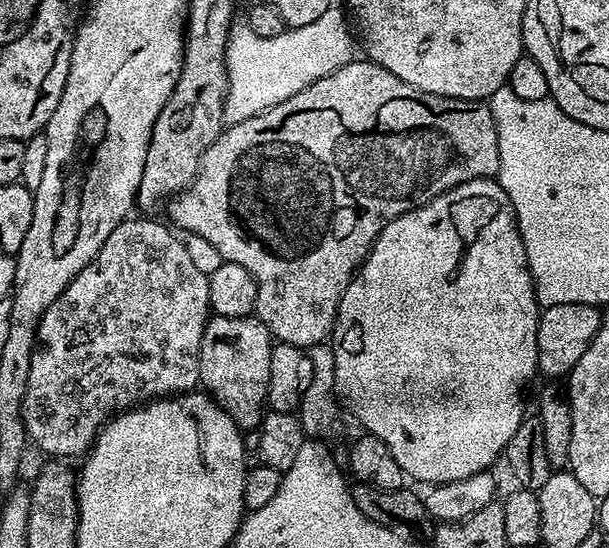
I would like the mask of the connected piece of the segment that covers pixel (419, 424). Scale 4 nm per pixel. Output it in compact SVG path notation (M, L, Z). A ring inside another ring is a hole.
M480 177L474 181L468 181L462 185L457 185L454 189L448 189L443 195L432 197L425 205L418 205L409 213L404 213L395 218L391 223L387 223L387 227L383 227L383 231L375 239L373 250L365 257L365 262L361 264L360 269L353 275L349 286L343 291L341 302L337 308L337 318L333 324L333 332L331 334L331 346L334 353L334 387L336 396L339 398L340 404L345 405L353 412L353 417L362 425L364 432L371 437L377 437L385 444L387 451L391 451L391 455L395 459L395 463L399 463L402 474L406 478L414 477L417 481L426 481L426 486L432 487L442 485L443 483L451 483L455 479L467 479L467 475L475 475L476 473L486 472L490 468L489 464L493 460L500 458L505 452L507 443L511 439L511 435L515 435L515 431L521 425L523 414L521 414L521 404L525 401L525 388L532 383L533 377L538 376L537 371L537 318L539 316L539 306L537 303L537 293L533 290L533 276L529 270L527 263L527 255L525 248L521 242L521 232L517 226L517 216L513 213L513 204L508 195L503 191L503 187L496 180Z

